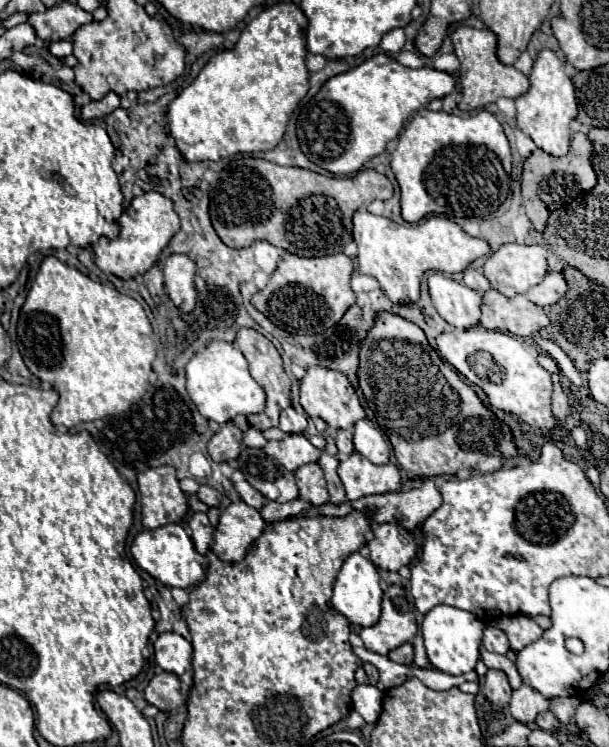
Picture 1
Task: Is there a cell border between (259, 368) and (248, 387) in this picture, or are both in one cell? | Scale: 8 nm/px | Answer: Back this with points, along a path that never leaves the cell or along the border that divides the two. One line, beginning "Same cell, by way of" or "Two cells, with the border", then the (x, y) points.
Two cells, with the border (235, 343), (248, 361), (249, 373), (262, 385), (267, 396), (264, 412), (250, 416)

